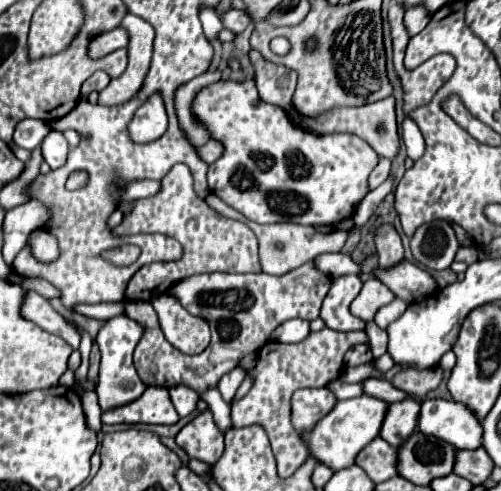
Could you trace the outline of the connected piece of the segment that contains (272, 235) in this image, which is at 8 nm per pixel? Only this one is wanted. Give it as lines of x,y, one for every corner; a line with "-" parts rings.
246,221
246,225
254,231
258,243
260,243
260,263
262,263
262,271
264,273
270,273
270,275
284,275
288,271
294,271
296,267
312,261
320,253
336,253
336,251
342,251
342,247
344,247
344,243
348,239
348,231
344,231
344,229
336,229
330,235
322,235
322,233
316,233
312,227
296,225
296,223
258,225
258,223
252,223
252,221

